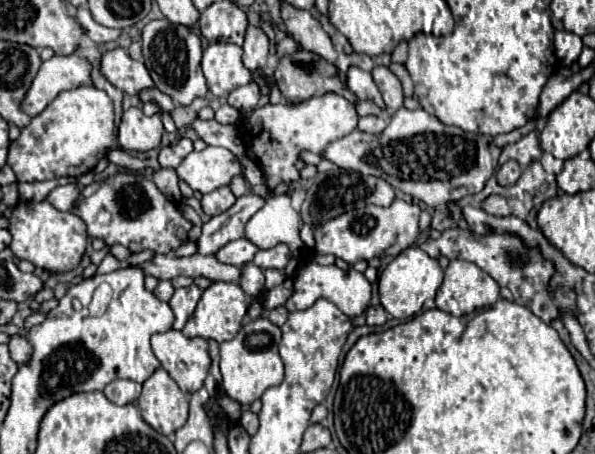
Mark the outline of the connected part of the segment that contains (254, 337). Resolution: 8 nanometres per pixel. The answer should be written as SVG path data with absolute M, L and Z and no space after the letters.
M258 317L238 331L238 335L230 341L220 343L220 373L222 373L222 389L224 393L242 403L250 405L252 401L260 399L262 393L284 379L284 365L278 355L278 343L280 343L282 331L278 325L274 325L268 317Z

